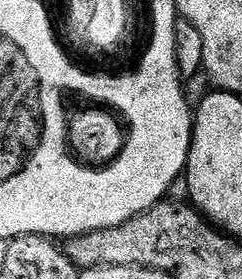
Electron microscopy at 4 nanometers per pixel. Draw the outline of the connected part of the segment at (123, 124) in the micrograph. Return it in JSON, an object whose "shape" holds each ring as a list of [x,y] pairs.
{"shape":[[[61,87],[58,91],[58,111],[62,115],[62,151],[66,151],[66,159],[74,163],[82,171],[91,171],[94,175],[106,175],[106,171],[114,171],[118,163],[122,163],[122,155],[130,148],[130,139],[134,139],[134,123],[130,123],[130,115],[113,103],[110,99],[101,99],[89,95],[74,87]]]}

